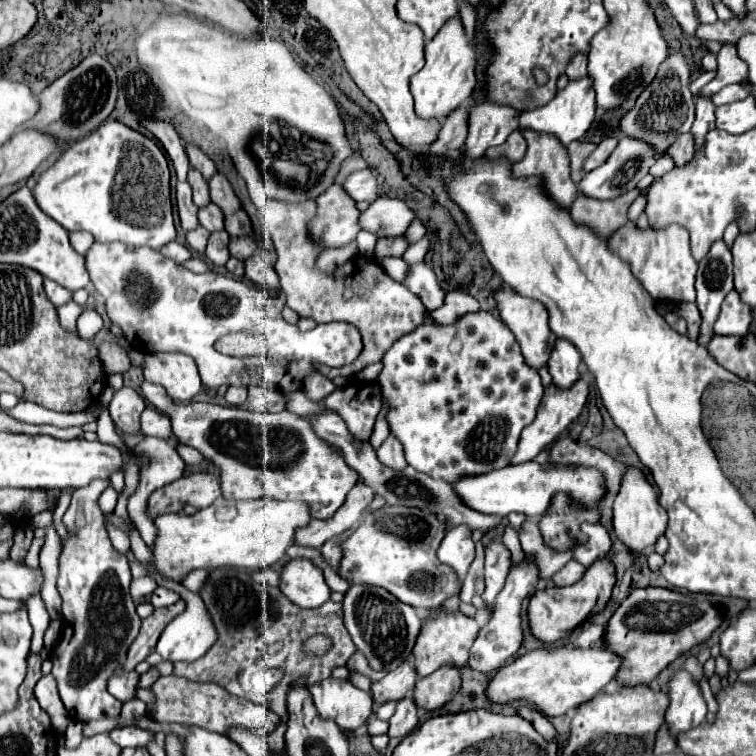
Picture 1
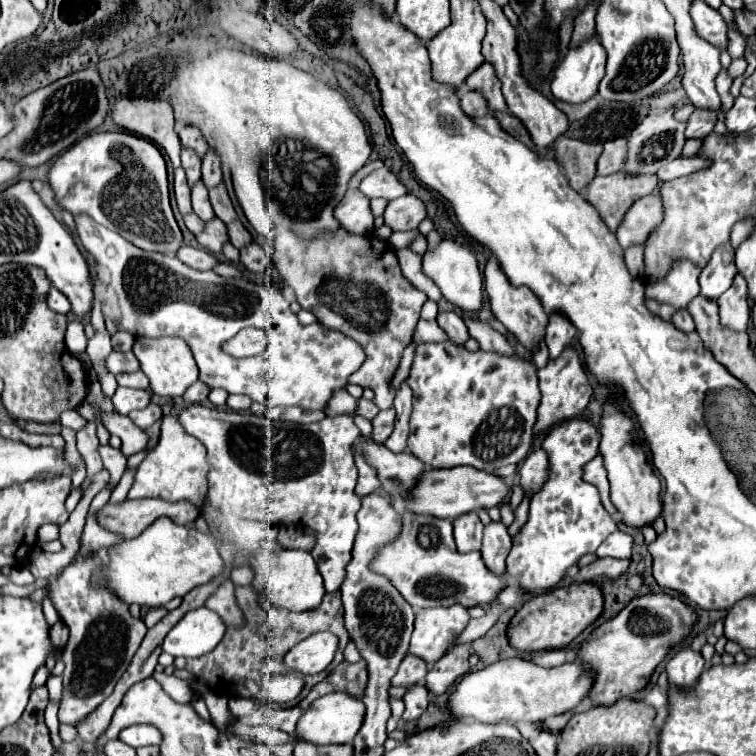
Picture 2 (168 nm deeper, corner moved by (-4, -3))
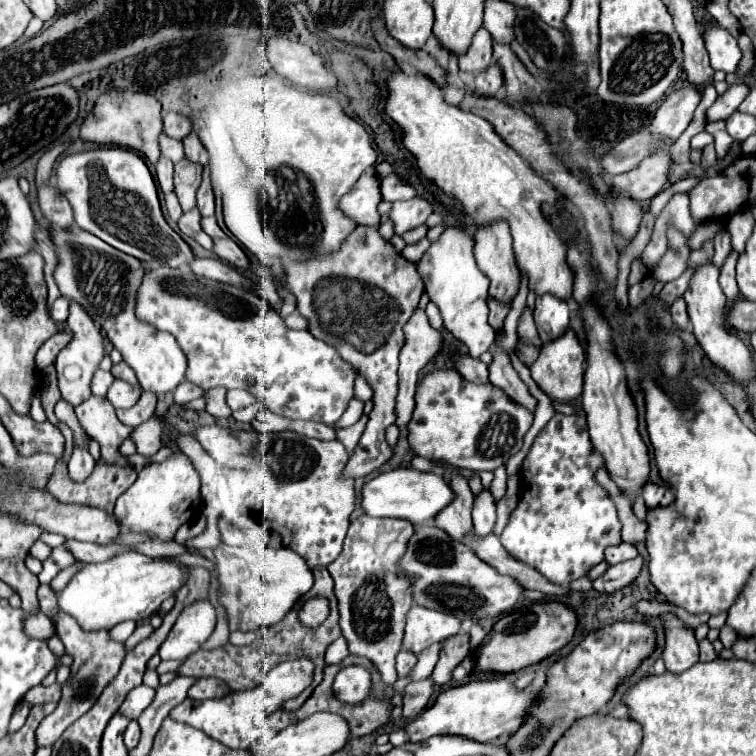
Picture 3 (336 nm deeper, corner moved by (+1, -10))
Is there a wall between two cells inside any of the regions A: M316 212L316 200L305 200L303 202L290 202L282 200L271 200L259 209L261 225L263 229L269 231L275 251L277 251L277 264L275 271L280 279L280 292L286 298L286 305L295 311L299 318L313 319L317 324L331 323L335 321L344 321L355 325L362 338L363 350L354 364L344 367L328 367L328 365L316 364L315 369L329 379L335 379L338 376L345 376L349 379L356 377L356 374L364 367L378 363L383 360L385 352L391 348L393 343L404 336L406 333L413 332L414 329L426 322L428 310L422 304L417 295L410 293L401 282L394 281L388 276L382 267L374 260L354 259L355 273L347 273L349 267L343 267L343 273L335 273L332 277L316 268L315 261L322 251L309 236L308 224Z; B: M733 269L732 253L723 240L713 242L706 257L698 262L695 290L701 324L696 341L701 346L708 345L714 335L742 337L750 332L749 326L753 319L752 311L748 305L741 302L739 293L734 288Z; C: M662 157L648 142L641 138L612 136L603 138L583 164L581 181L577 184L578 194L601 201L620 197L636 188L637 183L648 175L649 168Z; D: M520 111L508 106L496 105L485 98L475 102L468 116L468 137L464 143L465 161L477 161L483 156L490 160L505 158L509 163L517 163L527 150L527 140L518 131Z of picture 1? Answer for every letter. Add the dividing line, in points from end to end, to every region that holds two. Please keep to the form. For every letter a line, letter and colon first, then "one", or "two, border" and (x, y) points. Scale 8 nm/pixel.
A: one
B: two, border (733, 287), (726, 294), (719, 307), (713, 326), (714, 334)
C: two, border (619, 136), (616, 147), (604, 163), (583, 173)
D: two, border (517, 130), (513, 130), (502, 144), (493, 146), (486, 155)

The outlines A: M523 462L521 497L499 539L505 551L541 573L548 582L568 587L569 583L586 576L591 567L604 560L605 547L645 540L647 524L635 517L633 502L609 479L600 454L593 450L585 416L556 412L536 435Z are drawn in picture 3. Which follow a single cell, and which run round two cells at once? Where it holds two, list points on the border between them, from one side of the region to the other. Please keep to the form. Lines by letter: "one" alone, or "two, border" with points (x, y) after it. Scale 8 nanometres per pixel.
A: two, border (602, 468), (594, 473), (593, 478), (614, 505), (622, 541)

